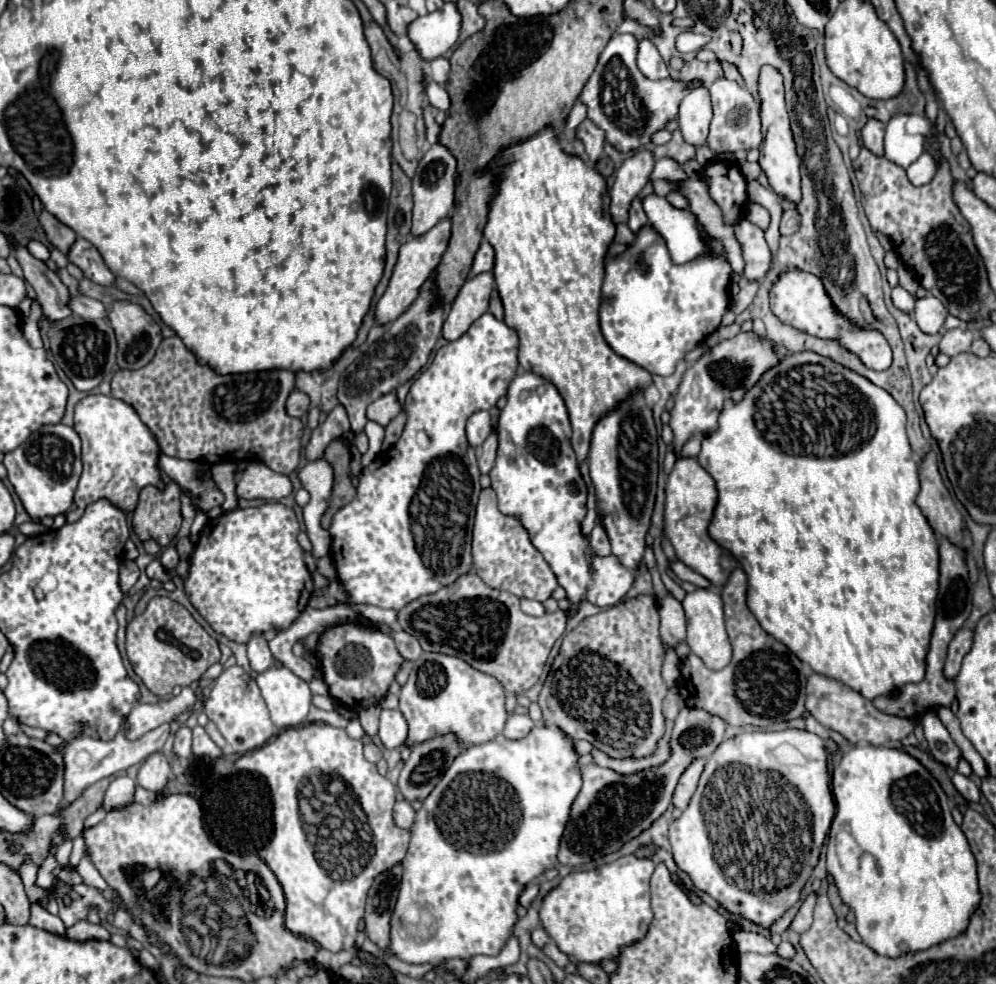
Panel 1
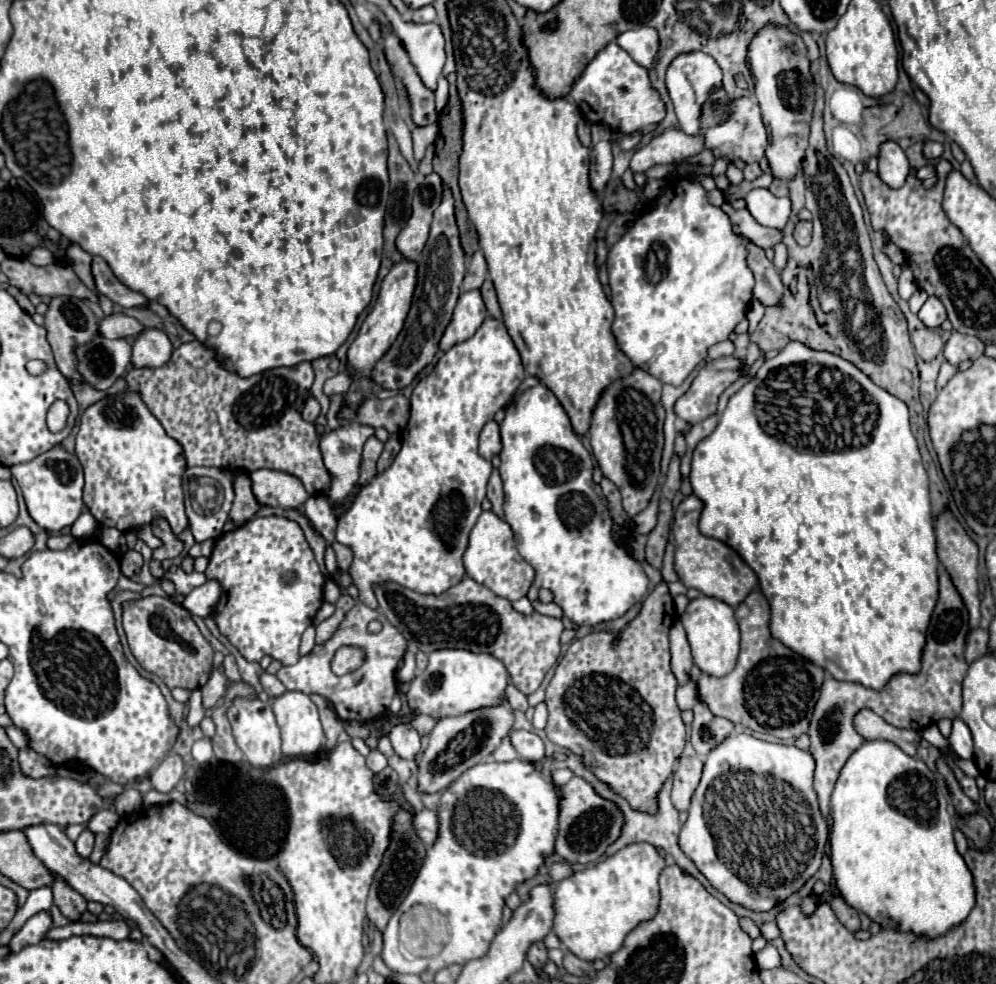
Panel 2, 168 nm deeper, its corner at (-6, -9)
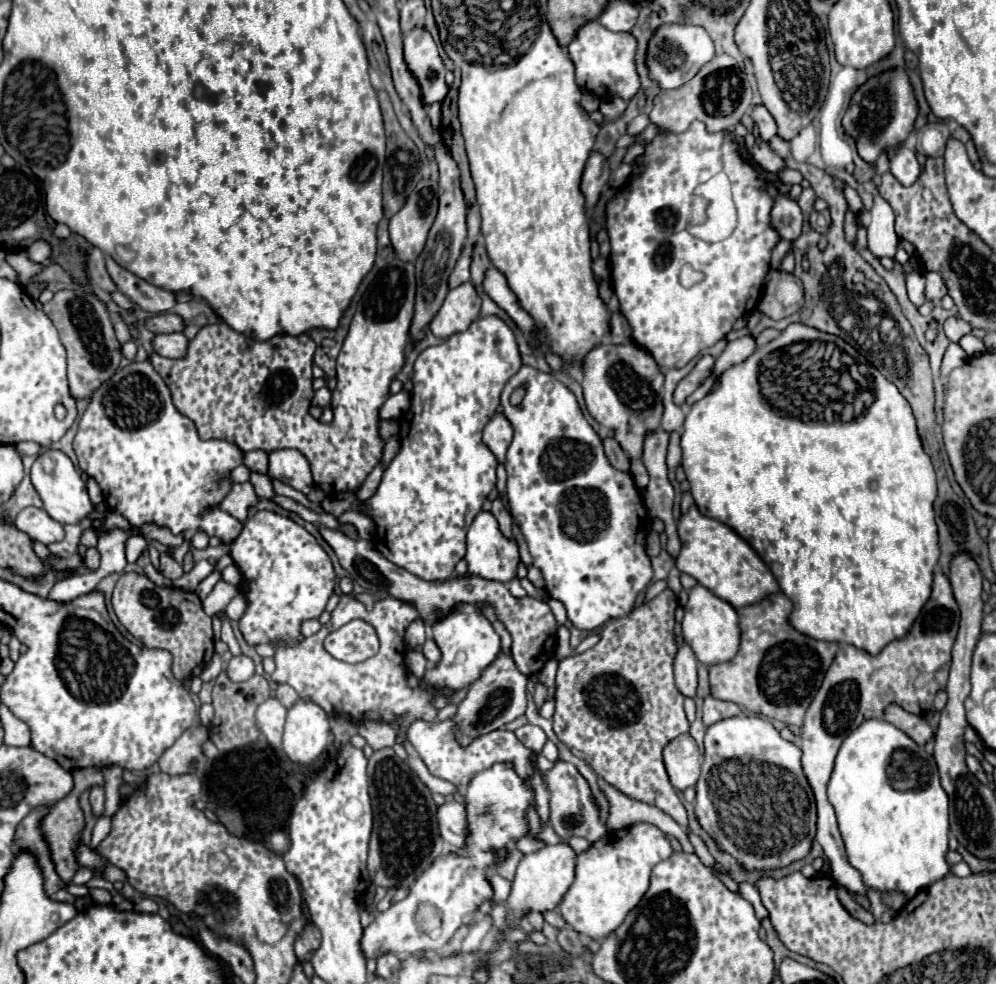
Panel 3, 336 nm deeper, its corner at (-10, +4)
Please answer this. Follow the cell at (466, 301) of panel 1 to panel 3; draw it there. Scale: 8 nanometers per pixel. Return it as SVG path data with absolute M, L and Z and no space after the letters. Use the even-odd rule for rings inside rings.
M462 283L460 287L448 291L442 307L430 321L430 331L446 339L454 333L466 331L474 319L480 315L480 297L472 283Z

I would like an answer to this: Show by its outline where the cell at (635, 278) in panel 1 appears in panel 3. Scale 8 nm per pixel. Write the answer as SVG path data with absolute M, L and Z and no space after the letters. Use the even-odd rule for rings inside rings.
M694 121L684 133L666 133L666 131L658 131L656 137L646 143L644 153L642 153L640 157L636 157L634 163L636 163L636 165L642 165L644 171L642 171L640 175L634 175L634 177L628 181L628 185L624 185L624 187L608 201L608 205L606 205L606 231L608 231L608 237L610 237L610 245L612 245L612 251L610 251L612 289L614 289L616 297L618 297L618 301L620 301L620 311L622 311L622 315L628 319L628 323L630 323L630 327L632 327L632 337L634 337L634 341L636 341L640 347L644 347L644 349L656 359L656 363L658 363L660 367L664 367L664 369L672 369L672 367L680 369L680 367L684 367L690 359L694 359L702 349L708 349L708 347L712 347L716 341L724 339L724 335L732 329L734 321L736 321L738 317L742 317L742 315L754 311L754 307L758 305L760 293L762 293L762 287L764 287L764 277L766 277L766 273L768 273L768 269L770 269L770 255L772 255L772 249L774 249L774 245L780 241L778 231L774 231L772 225L770 225L770 211L772 211L772 207L774 207L774 197L766 191L766 187L764 187L766 181L760 177L760 169L758 169L750 159L746 159L746 157L742 155L740 147L738 147L738 143L736 143L736 135L730 133L730 131L708 133L708 131L706 131L706 125L704 125L702 121ZM726 165L732 165L730 181L732 181L732 185L734 185L734 203L736 203L736 209L738 209L738 215L740 215L740 223L738 223L738 227L734 229L734 233L732 233L728 239L724 239L724 241L720 241L720 243L706 243L706 241L702 241L702 239L692 237L692 235L688 233L688 229L686 229L686 227L688 227L688 213L690 213L688 203L692 203L694 189L696 189L702 181L708 181L708 177L712 177L714 173L726 171L726 169L728 169ZM684 263L692 265L694 269L700 269L700 271L706 275L706 279L704 279L702 283L696 283L696 285L690 287L690 289L684 289L684 287L678 283L678 273L680 273L680 269L682 269Z

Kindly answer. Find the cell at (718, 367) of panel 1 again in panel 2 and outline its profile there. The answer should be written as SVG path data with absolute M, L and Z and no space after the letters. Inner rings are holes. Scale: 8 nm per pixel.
M736 352L726 358L706 362L692 386L684 396L678 398L674 412L688 424L698 424L708 416L716 414L716 404L720 394L734 384L744 370L744 358Z

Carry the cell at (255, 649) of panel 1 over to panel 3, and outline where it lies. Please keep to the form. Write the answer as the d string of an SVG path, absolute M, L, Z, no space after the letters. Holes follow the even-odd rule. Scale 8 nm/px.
M278 685L278 689L276 689L276 699L284 705L284 707L292 707L296 701L298 701L298 695L296 695L296 691L292 691L292 687L288 687L288 685Z

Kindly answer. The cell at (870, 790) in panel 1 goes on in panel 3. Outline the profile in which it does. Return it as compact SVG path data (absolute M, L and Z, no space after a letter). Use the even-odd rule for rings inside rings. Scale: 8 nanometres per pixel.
M866 719L842 741L828 781L828 799L838 817L848 861L862 873L866 887L878 891L898 889L912 897L948 875L948 797L940 787L932 755L898 727L884 719Z

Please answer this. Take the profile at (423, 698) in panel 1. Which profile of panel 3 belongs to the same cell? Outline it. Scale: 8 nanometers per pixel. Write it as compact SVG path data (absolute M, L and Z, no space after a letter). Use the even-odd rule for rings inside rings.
M458 603L444 619L432 625L432 633L436 645L442 651L442 659L434 669L430 669L424 675L424 679L434 689L448 687L458 691L470 685L480 677L480 671L484 671L484 667L488 667L488 663L492 663L492 659L496 659L496 655L500 653L498 633L490 625L490 621L478 611L478 607L472 603Z

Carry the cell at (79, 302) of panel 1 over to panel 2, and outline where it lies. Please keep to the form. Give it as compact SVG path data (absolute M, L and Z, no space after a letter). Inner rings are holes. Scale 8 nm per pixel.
M110 314L104 316L98 324L98 332L108 338L124 338L134 340L142 332L142 324L136 318L130 318L126 314Z

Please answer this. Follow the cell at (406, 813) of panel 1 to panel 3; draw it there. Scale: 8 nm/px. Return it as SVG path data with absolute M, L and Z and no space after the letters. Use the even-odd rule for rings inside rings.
M450 801L444 803L438 809L438 823L442 837L456 849L466 845L468 837L468 819L466 819L466 807L462 801Z

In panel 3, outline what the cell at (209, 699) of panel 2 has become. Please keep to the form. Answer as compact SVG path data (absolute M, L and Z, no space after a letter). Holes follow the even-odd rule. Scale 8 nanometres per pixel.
M246 655L232 657L230 663L226 665L226 671L228 671L228 677L232 681L246 681L254 675L254 661Z

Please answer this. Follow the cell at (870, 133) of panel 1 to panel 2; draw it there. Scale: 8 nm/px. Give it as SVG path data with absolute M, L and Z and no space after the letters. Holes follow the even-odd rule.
M894 140L882 142L878 148L878 174L880 174L880 178L892 188L900 188L904 184L908 172L910 172L910 164L908 164L904 150Z

